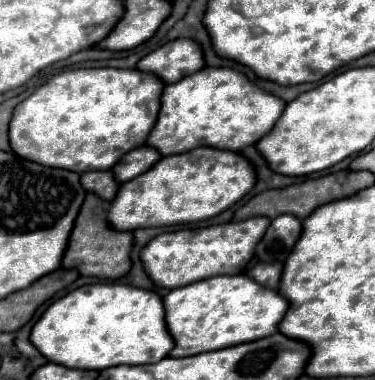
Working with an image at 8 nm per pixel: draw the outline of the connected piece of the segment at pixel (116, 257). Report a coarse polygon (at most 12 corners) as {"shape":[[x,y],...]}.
{"shape":[[88,193],[62,269],[120,279],[132,233],[106,223],[110,203]]}

